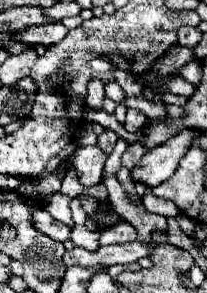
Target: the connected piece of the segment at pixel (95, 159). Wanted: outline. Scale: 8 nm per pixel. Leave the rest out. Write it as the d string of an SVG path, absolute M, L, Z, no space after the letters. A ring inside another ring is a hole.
M96 145L96 147L78 147L74 151L74 155L62 163L62 167L66 173L70 169L76 171L80 185L92 187L92 185L100 183L104 163L106 163L106 157L104 157L102 149Z

